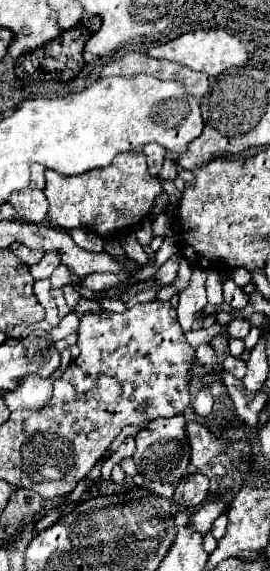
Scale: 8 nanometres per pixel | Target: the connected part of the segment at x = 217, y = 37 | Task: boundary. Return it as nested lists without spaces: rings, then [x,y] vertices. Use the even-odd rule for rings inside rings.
[[[197,30],[197,32],[187,32],[167,44],[155,46],[147,50],[149,58],[163,58],[169,62],[177,62],[181,66],[187,66],[195,72],[205,72],[209,76],[219,76],[223,70],[231,66],[241,66],[247,62],[247,50],[245,46],[229,32],[229,30]]]

